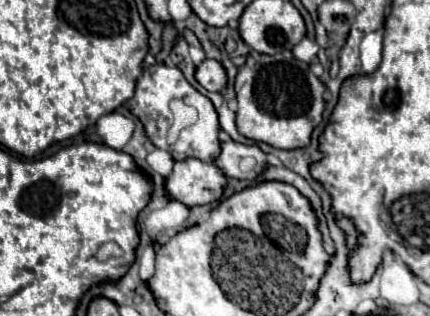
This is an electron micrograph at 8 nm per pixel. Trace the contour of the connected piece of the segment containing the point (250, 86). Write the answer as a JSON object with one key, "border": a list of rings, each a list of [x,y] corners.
{"border":[[[252,51],[238,69],[234,91],[238,99],[238,131],[252,141],[268,143],[276,149],[306,147],[312,129],[322,121],[324,85],[310,71],[308,63],[298,63],[288,51],[274,57]]]}

